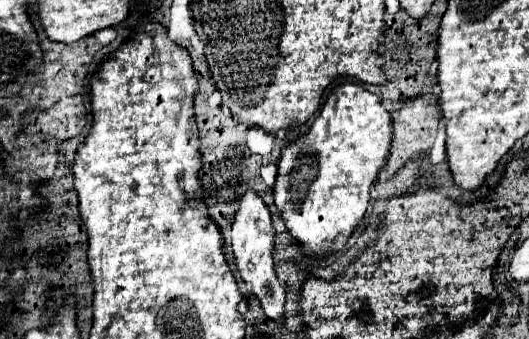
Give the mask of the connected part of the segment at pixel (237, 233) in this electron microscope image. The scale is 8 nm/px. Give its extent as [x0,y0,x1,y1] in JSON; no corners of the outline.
[231,189,285,323]

